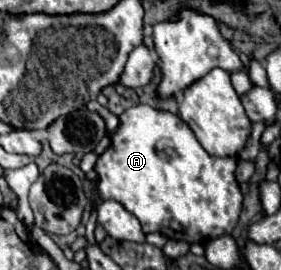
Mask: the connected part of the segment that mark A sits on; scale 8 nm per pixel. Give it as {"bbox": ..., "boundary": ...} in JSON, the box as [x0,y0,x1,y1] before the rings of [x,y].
{"bbox":[91,105,243,243],"boundary":[[[133,105],[119,115],[119,125],[111,137],[111,143],[95,163],[97,179],[93,183],[91,209],[99,209],[103,201],[115,199],[139,219],[145,235],[161,233],[169,239],[205,243],[231,233],[233,227],[237,225],[243,195],[239,191],[235,169],[237,155],[233,157],[209,155],[197,141],[195,133],[179,115],[155,109],[151,105]]]}

